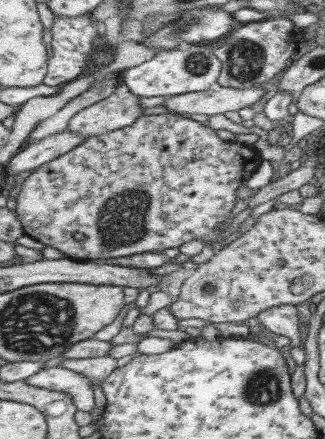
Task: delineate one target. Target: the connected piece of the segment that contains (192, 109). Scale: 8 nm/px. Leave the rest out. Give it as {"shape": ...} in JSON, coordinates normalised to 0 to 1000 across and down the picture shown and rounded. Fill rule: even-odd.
{"shape":[[[671,189],[643,207],[594,210],[523,221],[505,239],[523,253],[542,253],[585,267],[637,269],[698,253],[735,253],[797,230],[815,207],[800,196],[760,203],[680,198]]]}

